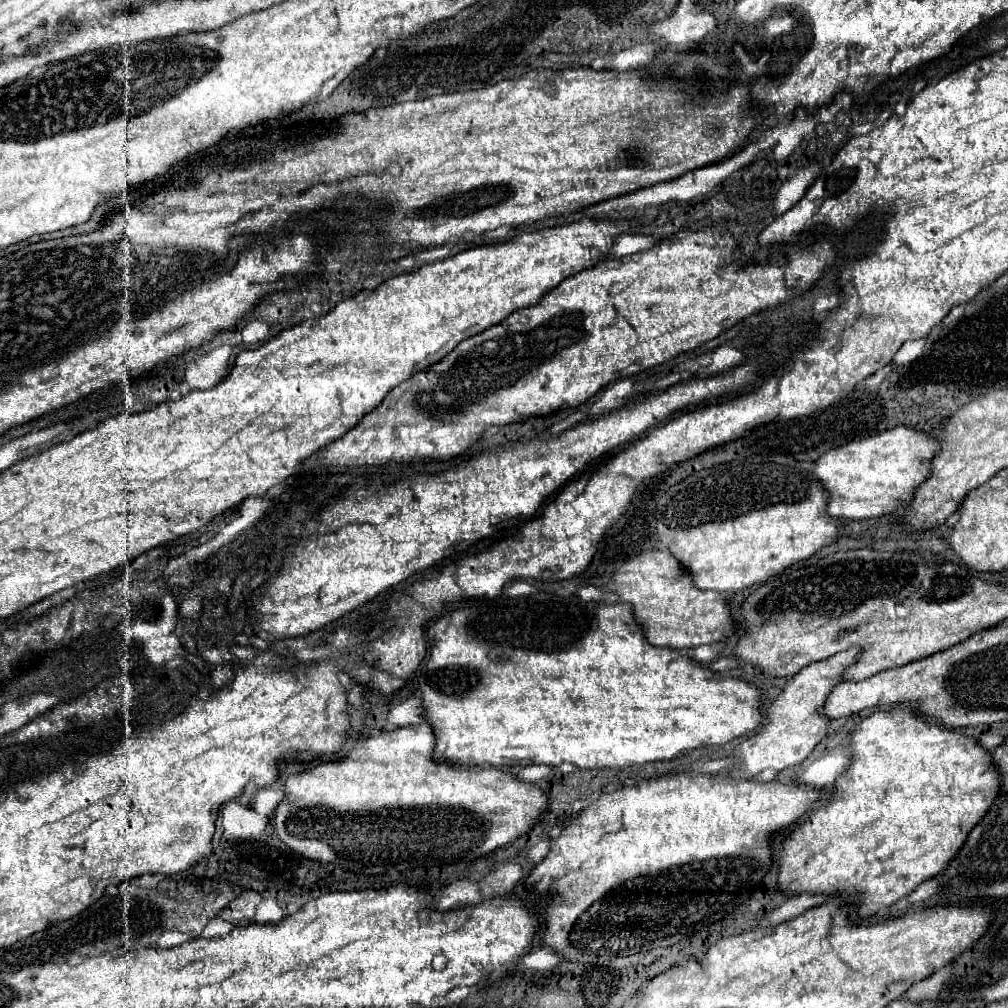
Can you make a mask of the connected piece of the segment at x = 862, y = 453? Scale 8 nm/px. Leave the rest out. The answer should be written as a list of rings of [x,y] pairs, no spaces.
[[[896,426],[882,434],[852,440],[844,446],[824,452],[814,462],[812,474],[816,480],[820,480],[822,488],[830,496],[826,506],[828,516],[864,520],[896,512],[910,500],[916,484],[928,476],[928,468],[922,462],[930,460],[936,450],[938,444],[934,438],[928,438],[924,432],[906,426]]]

